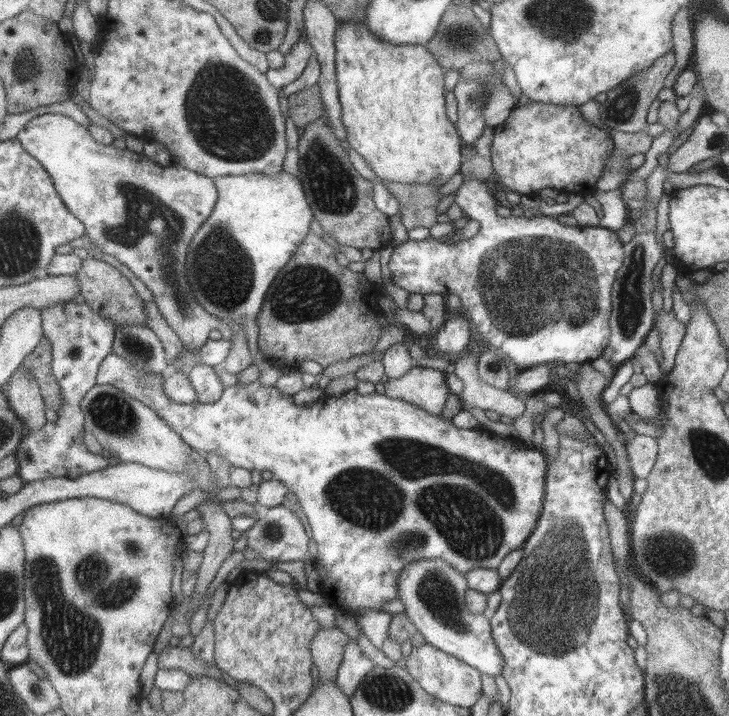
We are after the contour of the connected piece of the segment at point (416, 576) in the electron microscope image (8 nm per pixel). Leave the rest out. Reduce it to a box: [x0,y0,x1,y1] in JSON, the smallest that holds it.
[397,559,504,676]

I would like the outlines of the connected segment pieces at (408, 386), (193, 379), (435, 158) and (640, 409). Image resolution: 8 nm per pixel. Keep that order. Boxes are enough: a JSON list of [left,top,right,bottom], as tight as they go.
[[386,366,451,416],[187,365,224,404],[335,20,464,186],[630,383,663,423]]

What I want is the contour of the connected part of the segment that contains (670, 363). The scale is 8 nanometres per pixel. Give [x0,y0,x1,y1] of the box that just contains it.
[655,310,687,374]

